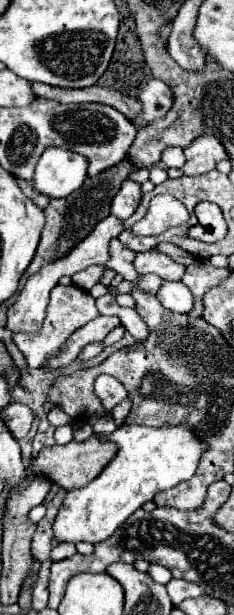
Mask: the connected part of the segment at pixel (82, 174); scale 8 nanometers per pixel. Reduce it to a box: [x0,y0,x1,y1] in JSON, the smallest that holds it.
[34,146,88,198]

